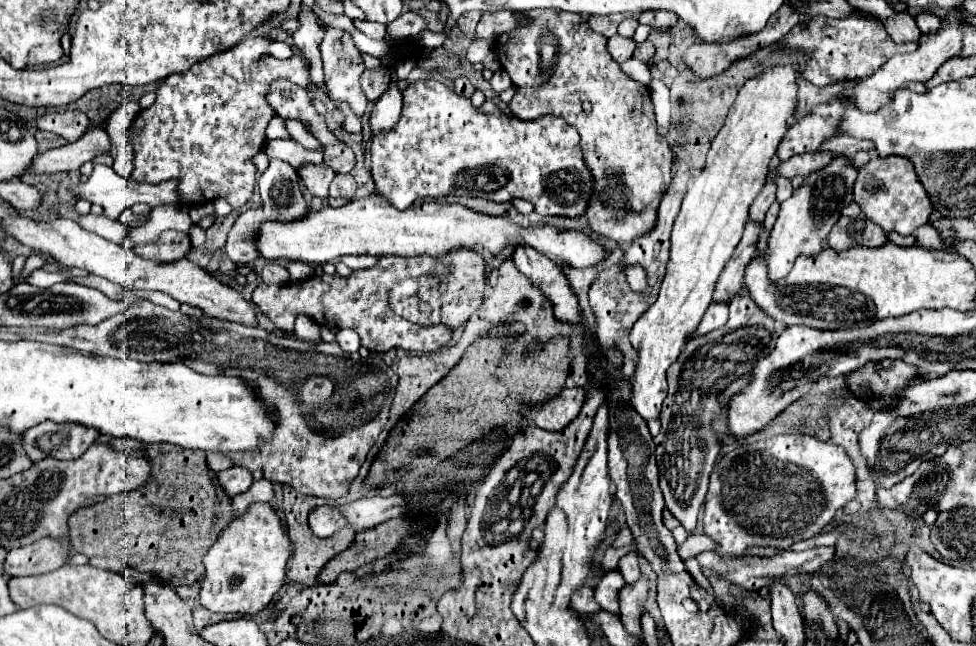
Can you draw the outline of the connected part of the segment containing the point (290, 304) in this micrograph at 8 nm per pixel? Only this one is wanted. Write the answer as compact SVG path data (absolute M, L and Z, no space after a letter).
M378 257L378 263L370 269L354 271L350 277L340 275L312 275L298 283L288 285L266 285L260 283L254 293L254 305L284 333L292 333L290 323L296 321L300 313L322 327L330 329L354 329L360 335L362 345L372 353L386 353L388 349L406 349L418 353L432 353L448 345L454 329L446 325L416 325L398 317L388 305L388 289L394 281L406 279L414 273L414 259L398 257Z

